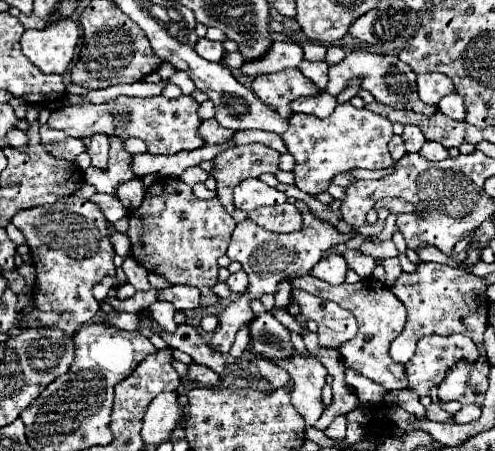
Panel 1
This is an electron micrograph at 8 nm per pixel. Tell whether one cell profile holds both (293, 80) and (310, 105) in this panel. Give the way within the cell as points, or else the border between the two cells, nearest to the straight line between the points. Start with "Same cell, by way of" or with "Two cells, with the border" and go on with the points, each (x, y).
Two cells, with the border (294, 113), (294, 111), (291, 109), (291, 103), (297, 97), (315, 96), (320, 95), (322, 92)

